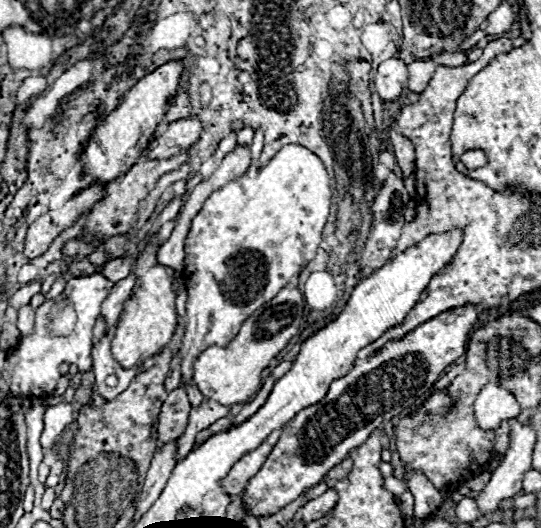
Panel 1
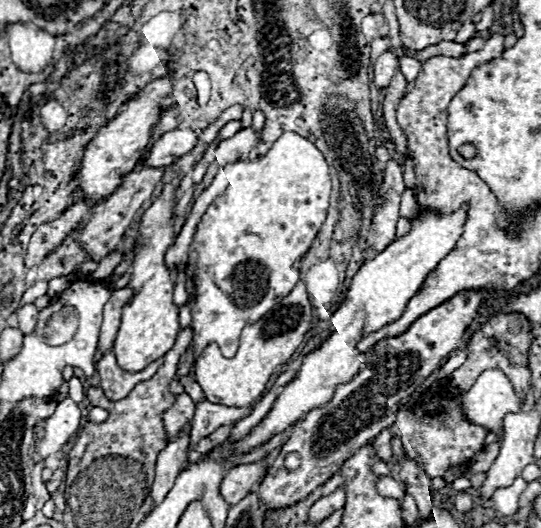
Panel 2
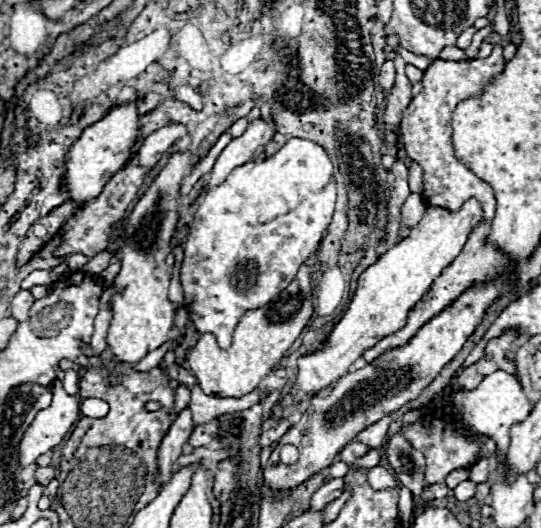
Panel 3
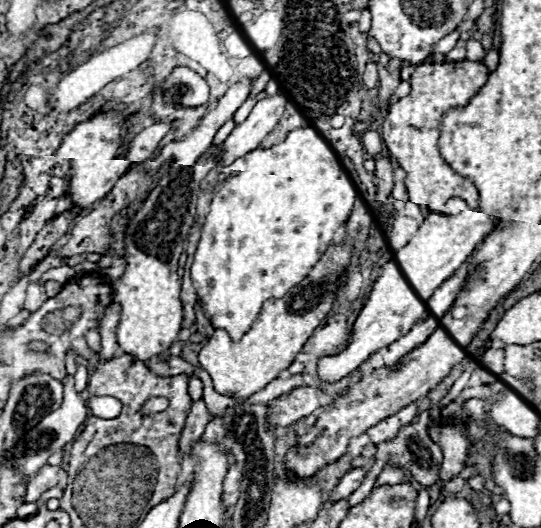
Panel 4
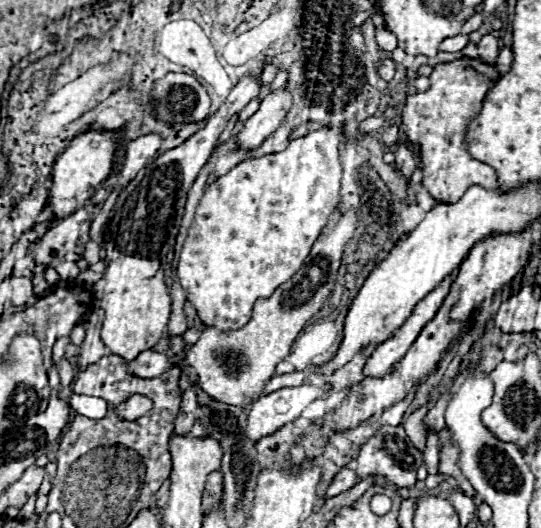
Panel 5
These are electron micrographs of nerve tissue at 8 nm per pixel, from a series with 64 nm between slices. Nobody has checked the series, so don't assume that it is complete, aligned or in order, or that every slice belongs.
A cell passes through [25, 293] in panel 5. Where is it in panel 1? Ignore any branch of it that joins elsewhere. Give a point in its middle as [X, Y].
[26, 313]

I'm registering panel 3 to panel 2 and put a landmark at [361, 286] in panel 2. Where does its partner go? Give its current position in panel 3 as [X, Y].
[365, 293]

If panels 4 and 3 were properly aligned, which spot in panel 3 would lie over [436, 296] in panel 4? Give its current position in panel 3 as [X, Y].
[436, 287]

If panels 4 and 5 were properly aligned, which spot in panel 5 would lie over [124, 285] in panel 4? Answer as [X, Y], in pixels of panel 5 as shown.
[111, 287]

